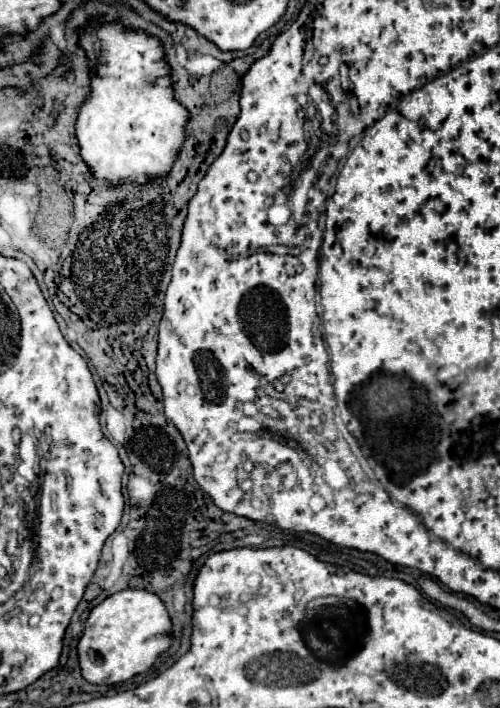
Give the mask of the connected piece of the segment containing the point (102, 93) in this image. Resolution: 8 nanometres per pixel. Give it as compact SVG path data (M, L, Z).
M118 24L88 28L82 34L80 44L86 50L92 68L92 94L80 106L76 122L76 136L84 162L96 178L106 178L110 182L136 180L138 184L144 184L150 176L164 176L172 168L178 148L182 146L184 124L190 116L188 110L174 100L170 72L162 60L164 48L144 32L126 32Z

